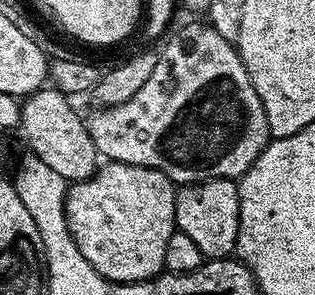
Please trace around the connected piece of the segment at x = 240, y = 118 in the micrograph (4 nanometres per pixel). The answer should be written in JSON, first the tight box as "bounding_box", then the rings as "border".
{"bounding_box":[86,24,272,185],"border":[[[187,24],[180,32],[166,37],[164,48],[158,49],[157,66],[153,75],[129,102],[121,106],[99,108],[86,121],[89,134],[100,157],[117,164],[132,164],[156,168],[164,172],[176,185],[196,184],[202,180],[238,181],[257,162],[259,155],[272,139],[265,106],[253,90],[253,82],[239,57],[238,47],[221,38],[210,24]]]}

